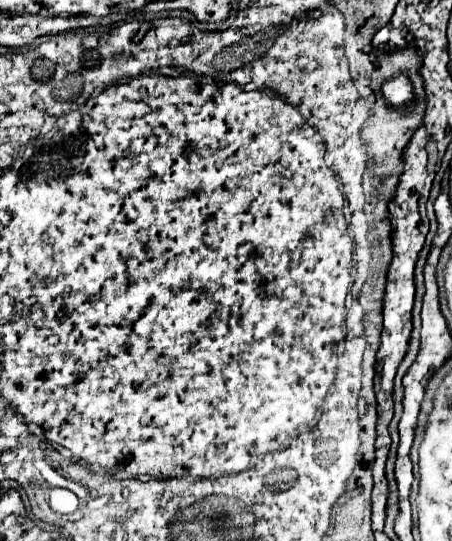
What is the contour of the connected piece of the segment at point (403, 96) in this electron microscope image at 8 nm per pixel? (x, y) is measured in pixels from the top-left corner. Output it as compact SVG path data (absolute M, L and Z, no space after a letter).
M398 75L392 81L386 81L384 87L384 97L390 101L390 105L408 105L412 103L412 89L410 89L410 79L406 75Z

